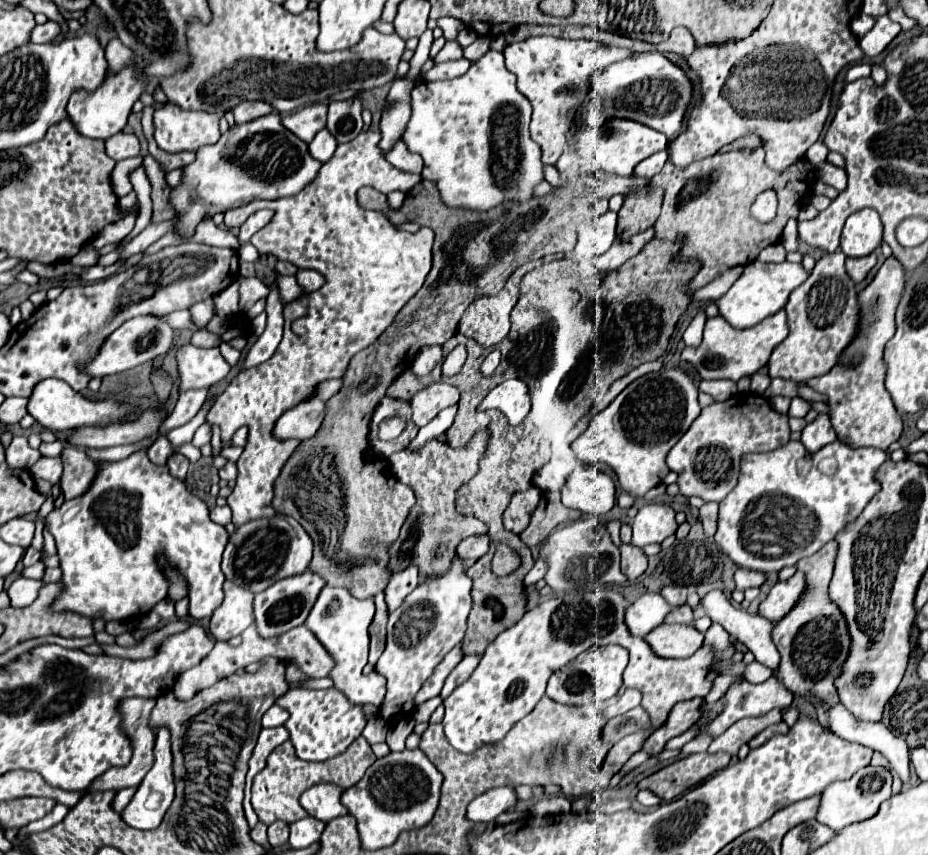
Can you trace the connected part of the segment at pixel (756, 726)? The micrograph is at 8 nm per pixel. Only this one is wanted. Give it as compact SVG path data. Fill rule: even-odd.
M774 709L762 717L750 717L750 719L742 719L738 723L734 723L728 731L724 731L720 737L716 737L710 747L708 753L716 753L716 751L726 751L730 755L736 755L738 749L748 743L752 737L756 737L760 731L764 731L768 725L780 723L782 721L782 713L780 709Z

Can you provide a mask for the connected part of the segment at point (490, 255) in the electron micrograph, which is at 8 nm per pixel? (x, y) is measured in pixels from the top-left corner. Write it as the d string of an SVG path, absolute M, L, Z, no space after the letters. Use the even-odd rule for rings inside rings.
M420 181L414 189L408 191L404 205L398 211L390 211L386 205L386 197L370 187L360 189L358 193L360 205L366 209L382 209L392 225L416 221L420 225L428 225L434 229L434 265L432 271L426 277L424 287L416 293L414 299L408 301L404 311L398 313L394 323L388 327L388 331L376 341L374 345L366 347L362 353L356 353L346 369L346 375L342 377L342 391L326 401L326 419L322 427L316 431L312 439L302 441L292 457L288 459L286 467L282 467L282 473L276 479L274 487L274 499L272 507L276 513L284 513L288 517L294 517L306 533L314 541L314 559L310 563L310 571L322 575L328 587L346 587L352 591L354 597L366 599L378 595L378 591L386 589L386 583L390 579L390 573L386 571L386 563L389 561L388 545L394 543L400 535L402 523L406 521L406 515L410 507L416 503L416 495L408 485L402 485L398 479L394 479L390 465L386 459L374 455L370 443L368 443L368 425L372 419L372 413L376 405L386 395L386 389L390 383L406 369L412 367L412 361L416 353L426 345L442 345L446 343L458 327L458 321L462 319L466 307L486 295L496 295L506 279L524 263L538 255L546 253L568 253L576 245L574 237L574 223L572 219L564 219L566 205L570 203L570 181L568 187L558 189L554 195L548 197L534 197L528 203L514 203L506 201L490 211L462 211L462 209L450 209L446 207L440 197L438 189L432 181ZM332 547L338 547L338 551L346 551L346 563L342 559L334 559Z

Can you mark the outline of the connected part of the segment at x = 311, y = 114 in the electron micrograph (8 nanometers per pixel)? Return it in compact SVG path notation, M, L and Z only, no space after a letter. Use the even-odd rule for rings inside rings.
M312 103L308 107L302 107L294 113L288 113L282 117L282 125L298 135L302 141L310 143L314 135L326 127L326 105L324 103Z

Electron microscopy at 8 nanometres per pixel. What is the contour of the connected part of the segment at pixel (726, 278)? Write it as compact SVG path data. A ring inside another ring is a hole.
M734 267L734 269L724 271L718 279L714 279L706 287L694 291L694 295L690 299L692 301L718 301L730 289L730 285L740 277L740 273L742 273L742 267Z

